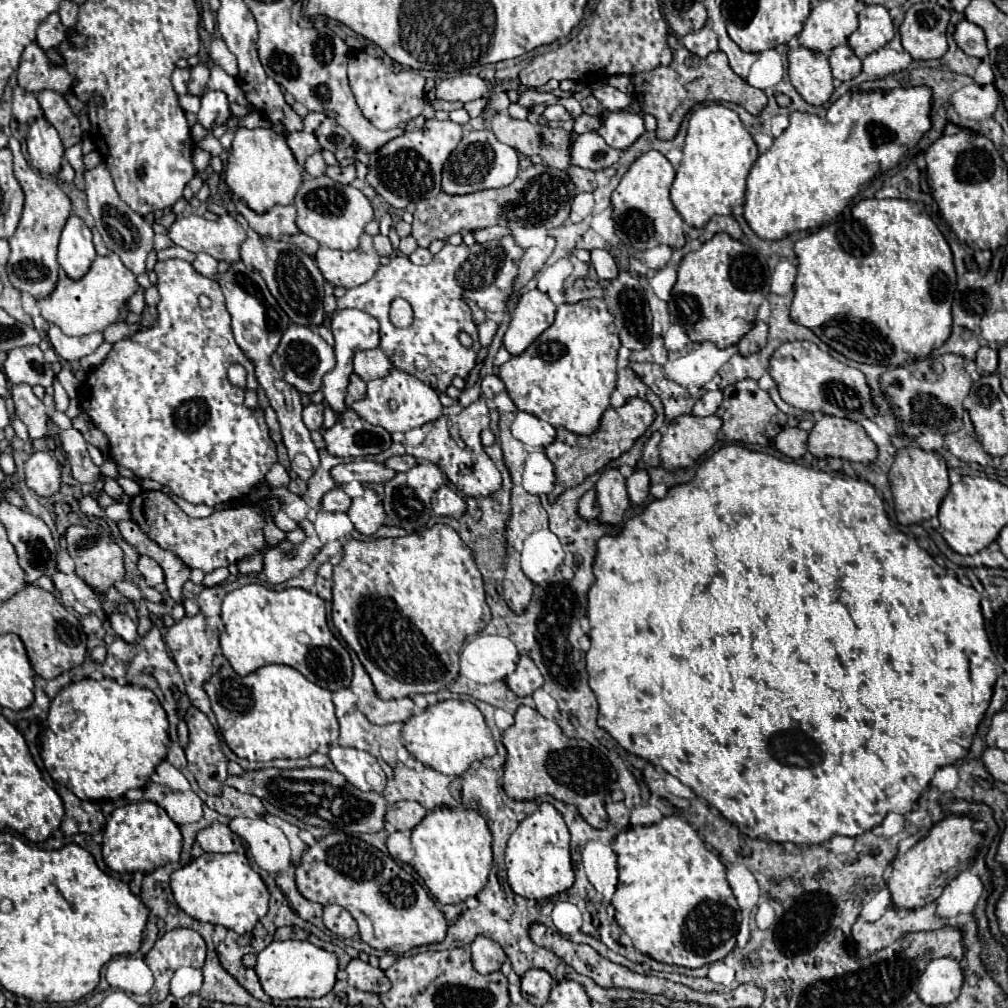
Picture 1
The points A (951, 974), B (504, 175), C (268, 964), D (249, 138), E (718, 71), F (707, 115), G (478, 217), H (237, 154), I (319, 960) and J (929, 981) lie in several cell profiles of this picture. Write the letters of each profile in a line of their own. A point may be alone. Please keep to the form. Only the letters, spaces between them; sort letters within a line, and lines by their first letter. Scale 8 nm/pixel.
A J
B
C I
D H
E
F
G

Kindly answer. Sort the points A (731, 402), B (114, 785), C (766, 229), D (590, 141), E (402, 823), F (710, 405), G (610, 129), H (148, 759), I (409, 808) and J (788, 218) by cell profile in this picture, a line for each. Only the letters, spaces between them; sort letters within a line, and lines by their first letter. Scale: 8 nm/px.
A
B H
C J
D
E I
F
G

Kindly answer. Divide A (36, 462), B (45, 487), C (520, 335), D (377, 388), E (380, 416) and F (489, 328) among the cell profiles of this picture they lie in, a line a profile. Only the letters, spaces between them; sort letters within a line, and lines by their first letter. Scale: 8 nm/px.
A B
C
D E
F

